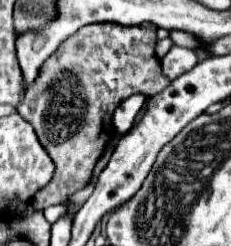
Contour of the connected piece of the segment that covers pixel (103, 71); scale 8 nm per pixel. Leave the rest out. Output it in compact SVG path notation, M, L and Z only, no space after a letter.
M97 22L69 36L43 64L39 78L16 107L19 115L32 125L55 164L53 180L33 196L31 204L37 210L45 210L51 204L63 204L69 194L87 184L93 164L111 140L111 130L115 132L111 124L113 112L125 98L137 92L153 96L169 86L169 80L161 74L161 64L153 52L155 42L157 36L153 26L117 26L115 22Z

